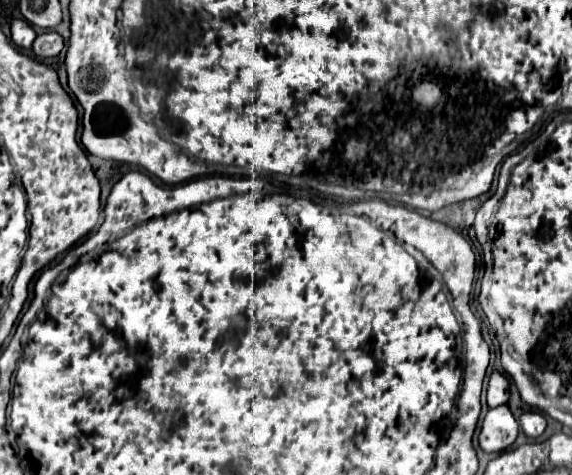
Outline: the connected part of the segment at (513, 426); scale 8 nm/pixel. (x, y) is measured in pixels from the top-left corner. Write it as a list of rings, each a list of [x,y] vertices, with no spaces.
[[[507,405],[489,409],[479,433],[479,445],[485,453],[505,451],[517,439],[519,425]]]

